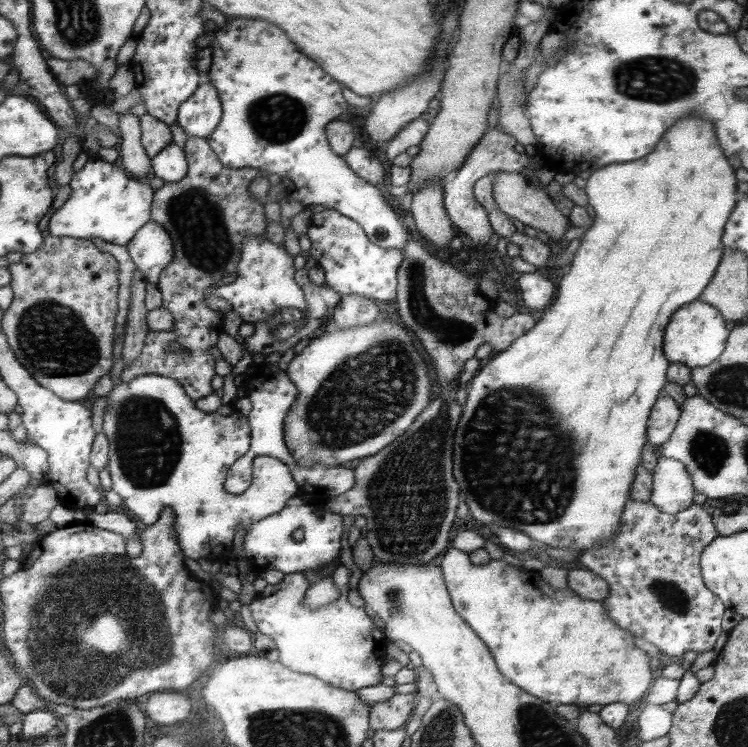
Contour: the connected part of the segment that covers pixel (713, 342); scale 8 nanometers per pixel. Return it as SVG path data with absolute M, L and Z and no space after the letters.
M696 300L694 303L680 307L672 315L671 322L663 336L664 351L671 364L684 364L688 368L707 367L715 362L726 350L727 338L730 331L726 329L727 321L723 313L715 305Z

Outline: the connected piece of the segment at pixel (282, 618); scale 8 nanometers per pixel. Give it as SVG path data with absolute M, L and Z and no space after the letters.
M343 564L336 567L332 578L341 592L338 600L314 611L302 604L309 587L308 579L302 571L284 575L278 584L268 583L263 591L256 594L249 606L259 632L276 643L279 662L285 668L318 677L336 688L357 691L382 682L380 668L386 652L378 652L378 638L372 636L374 624L362 610L362 605L354 608L348 602L350 576L350 570Z

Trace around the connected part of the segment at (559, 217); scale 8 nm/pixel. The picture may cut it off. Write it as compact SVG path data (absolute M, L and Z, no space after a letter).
M498 172L498 176L496 176L496 179L494 180L495 202L500 207L500 210L505 212L504 214L508 217L515 218L525 226L532 227L537 231L545 232L550 238L551 243L560 244L560 241L564 238L564 236L566 236L566 233L572 225L569 218L566 218L566 216L558 210L558 207L554 206L553 200L546 194L545 187L534 188L534 186L530 186L522 174L506 174L506 172Z

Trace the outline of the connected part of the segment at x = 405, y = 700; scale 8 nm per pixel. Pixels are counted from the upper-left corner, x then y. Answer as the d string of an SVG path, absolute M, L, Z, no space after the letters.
M414 693L395 694L390 700L371 706L371 727L374 731L396 730L408 722L414 710Z

